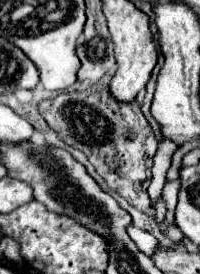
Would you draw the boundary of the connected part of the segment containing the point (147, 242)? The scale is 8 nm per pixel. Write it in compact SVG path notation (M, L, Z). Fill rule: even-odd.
M129 224L129 226L127 226L127 234L129 234L129 236L131 236L131 240L139 246L139 250L141 250L141 252L145 252L147 256L151 256L151 254L153 254L153 250L155 250L155 246L157 246L157 240L155 240L149 232L145 232L145 230L137 228L135 224Z

